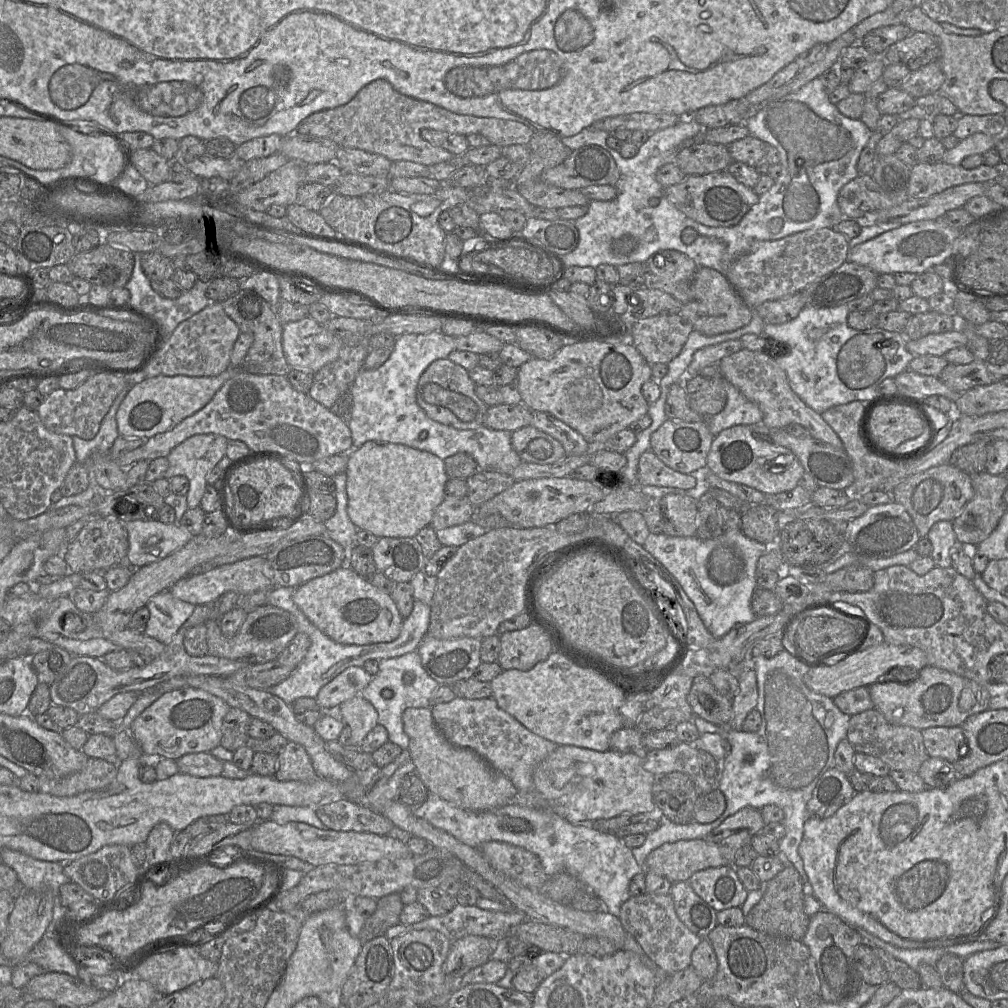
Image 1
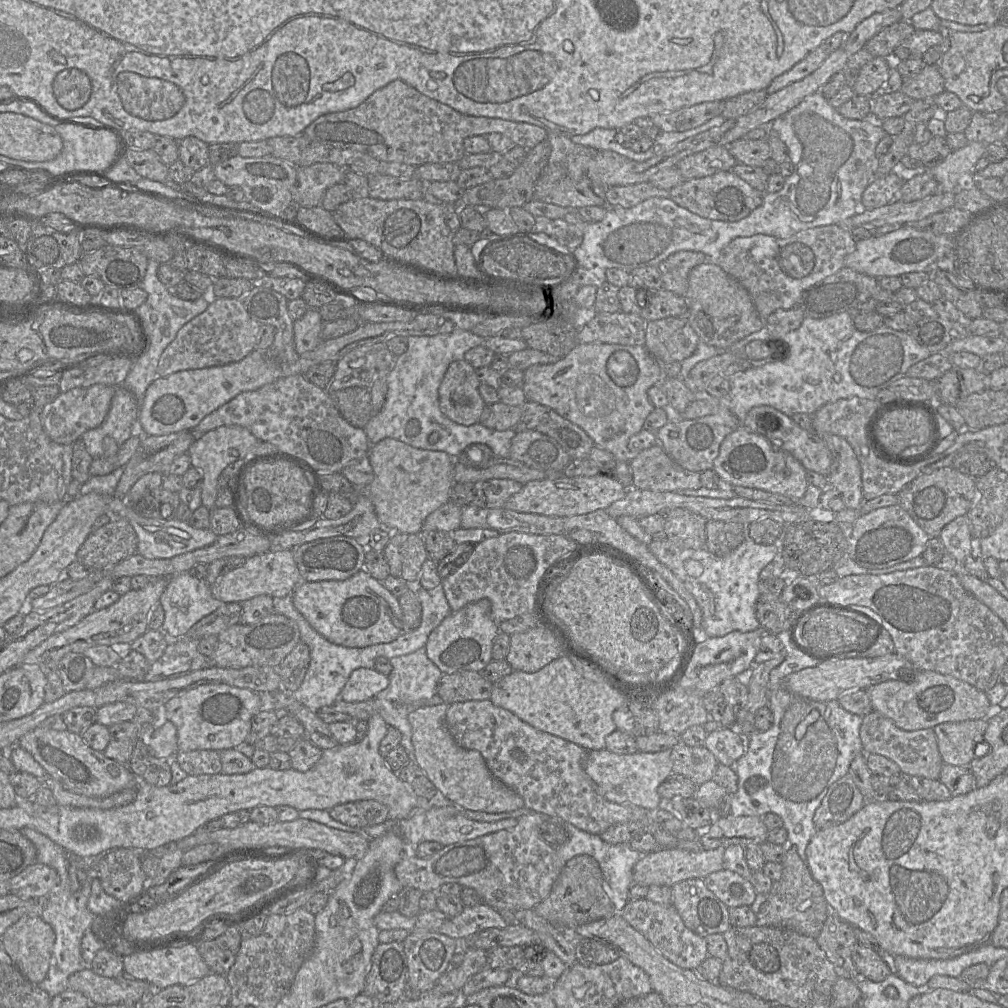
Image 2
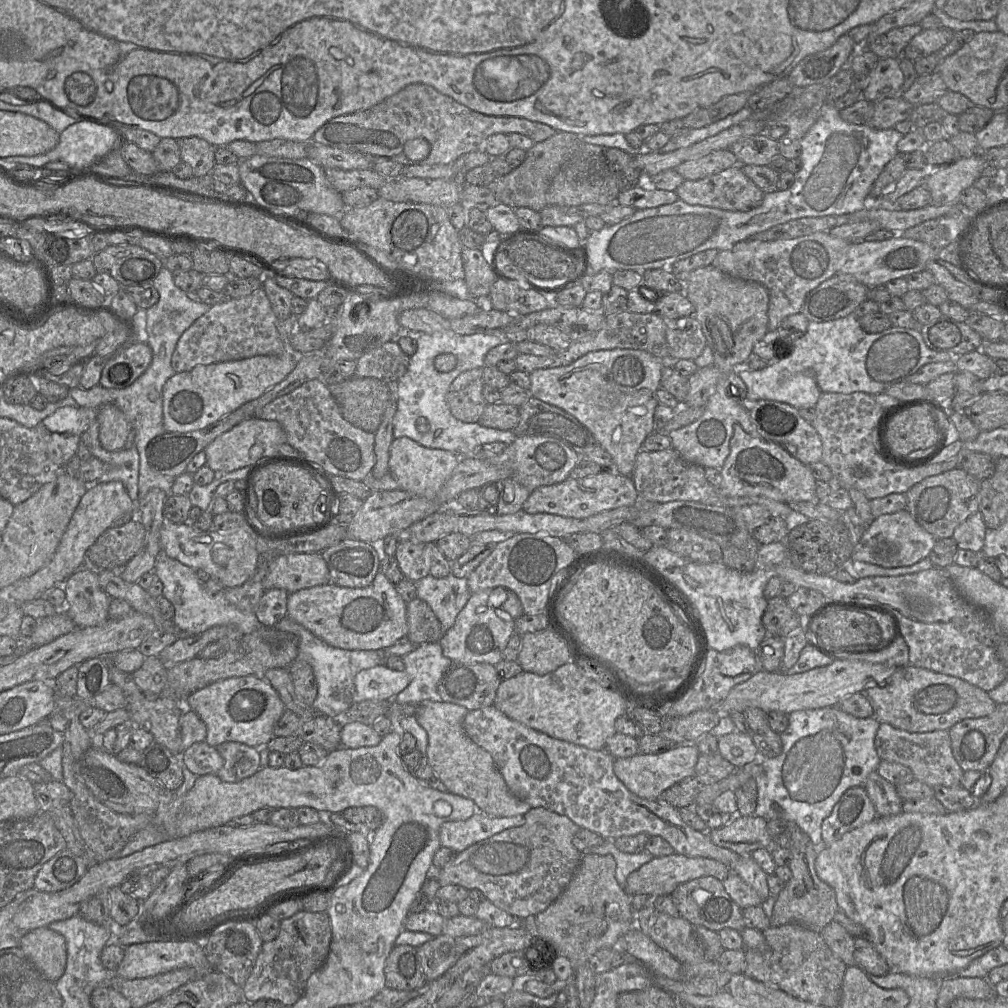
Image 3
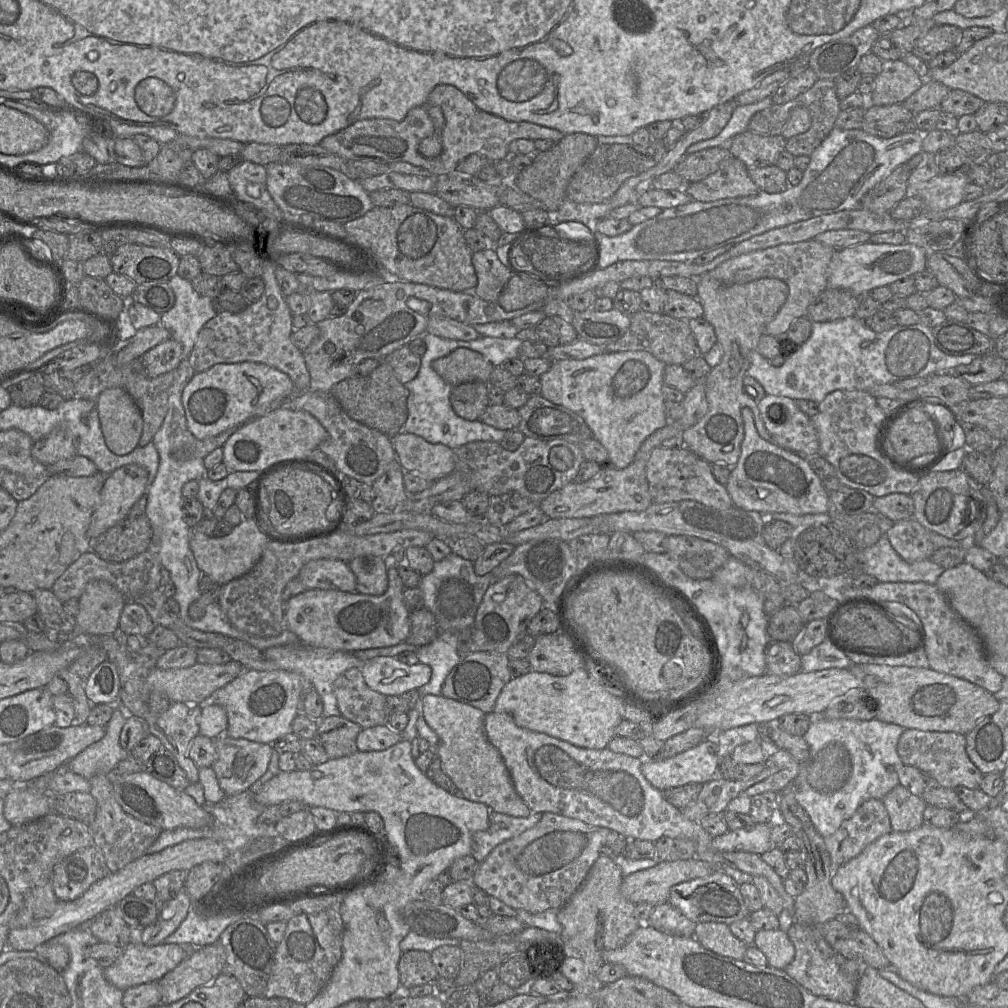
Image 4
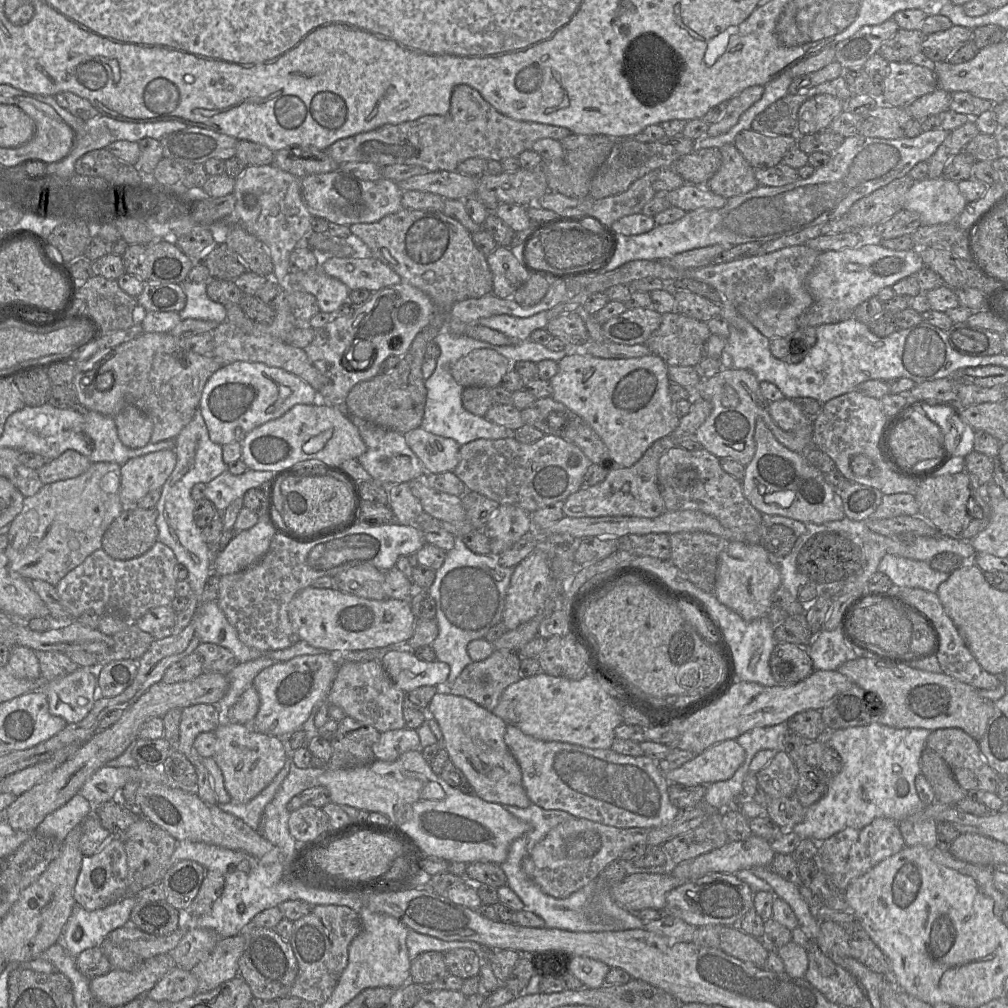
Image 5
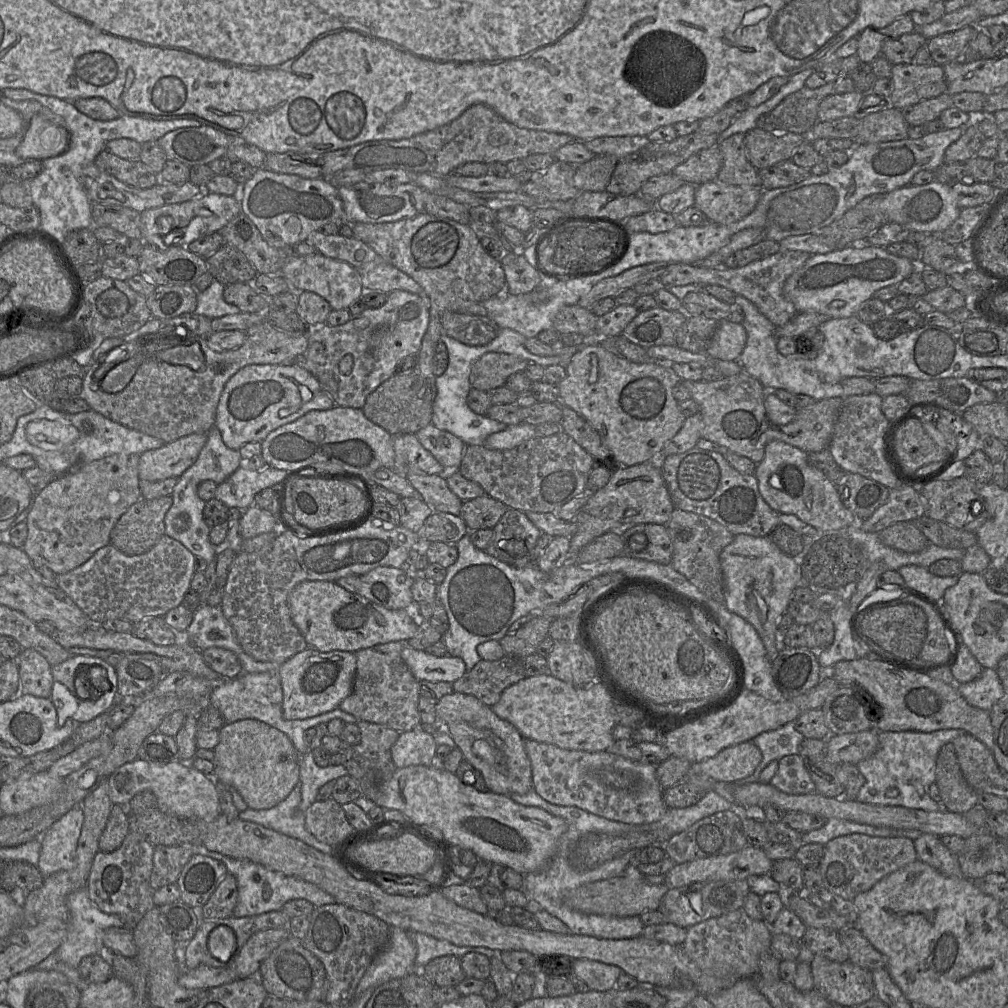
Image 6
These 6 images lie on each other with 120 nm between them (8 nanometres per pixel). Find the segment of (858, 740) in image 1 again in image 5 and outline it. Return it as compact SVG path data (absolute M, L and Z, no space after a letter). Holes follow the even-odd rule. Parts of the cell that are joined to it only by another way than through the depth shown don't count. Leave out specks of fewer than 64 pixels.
M941 728L931 731L926 739L926 747L936 752L950 767L957 783L966 791L985 790L996 793L999 774L983 757L978 741L959 728Z

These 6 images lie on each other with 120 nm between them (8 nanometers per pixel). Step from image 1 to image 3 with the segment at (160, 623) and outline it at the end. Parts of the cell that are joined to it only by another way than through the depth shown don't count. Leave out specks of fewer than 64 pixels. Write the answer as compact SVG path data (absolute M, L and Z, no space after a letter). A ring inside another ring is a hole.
M161 553L156 561L154 573L163 584L163 596L175 608L173 621L186 634L200 634L212 627L222 625L236 626L242 633L248 634L264 626L256 618L255 613L243 613L232 605L225 597L225 592L208 593L196 574L196 570L180 561Z

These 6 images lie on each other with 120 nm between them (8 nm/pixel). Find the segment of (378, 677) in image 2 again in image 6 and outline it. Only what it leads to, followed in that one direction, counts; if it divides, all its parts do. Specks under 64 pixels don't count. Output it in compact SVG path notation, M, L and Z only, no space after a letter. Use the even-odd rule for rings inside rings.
M410 646L404 647L400 656L418 681L453 683L466 672L465 663L459 657L437 657Z

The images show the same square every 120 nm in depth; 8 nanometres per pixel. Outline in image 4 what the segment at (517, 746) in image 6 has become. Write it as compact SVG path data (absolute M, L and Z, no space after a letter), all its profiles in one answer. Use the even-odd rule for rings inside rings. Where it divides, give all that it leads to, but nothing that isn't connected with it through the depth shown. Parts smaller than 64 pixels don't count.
M427 694L421 698L421 714L439 738L437 757L444 772L461 792L461 797L513 817L527 817L532 813L516 792L501 754L485 734L484 712L442 695Z

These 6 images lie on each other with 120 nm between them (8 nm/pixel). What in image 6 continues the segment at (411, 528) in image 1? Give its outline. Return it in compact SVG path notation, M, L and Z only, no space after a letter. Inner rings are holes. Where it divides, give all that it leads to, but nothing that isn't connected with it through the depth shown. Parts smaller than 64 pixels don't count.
M432 423L415 433L419 442L445 468L445 473L458 470L463 457L465 443L452 433L441 430Z

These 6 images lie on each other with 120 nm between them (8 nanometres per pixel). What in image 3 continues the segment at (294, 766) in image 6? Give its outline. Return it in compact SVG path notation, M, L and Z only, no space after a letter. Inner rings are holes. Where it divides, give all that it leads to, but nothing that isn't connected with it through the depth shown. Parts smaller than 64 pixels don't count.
M230 741L216 746L223 759L217 776L225 782L238 782L260 770L259 749L241 742Z

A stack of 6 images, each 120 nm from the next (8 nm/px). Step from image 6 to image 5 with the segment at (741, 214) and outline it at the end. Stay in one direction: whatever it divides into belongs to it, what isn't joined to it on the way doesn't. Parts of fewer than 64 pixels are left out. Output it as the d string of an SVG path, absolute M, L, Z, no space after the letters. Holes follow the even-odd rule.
M684 184L665 194L671 206L692 211L699 208L716 209L725 205L727 199L709 190L705 185Z

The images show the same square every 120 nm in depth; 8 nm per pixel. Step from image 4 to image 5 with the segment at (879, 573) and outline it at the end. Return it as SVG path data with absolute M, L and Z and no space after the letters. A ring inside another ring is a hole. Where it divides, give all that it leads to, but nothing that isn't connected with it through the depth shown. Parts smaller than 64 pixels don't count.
M890 553L882 558L877 571L887 575L894 588L919 588L934 593L937 593L940 584L950 575L934 570L929 561L913 560Z

